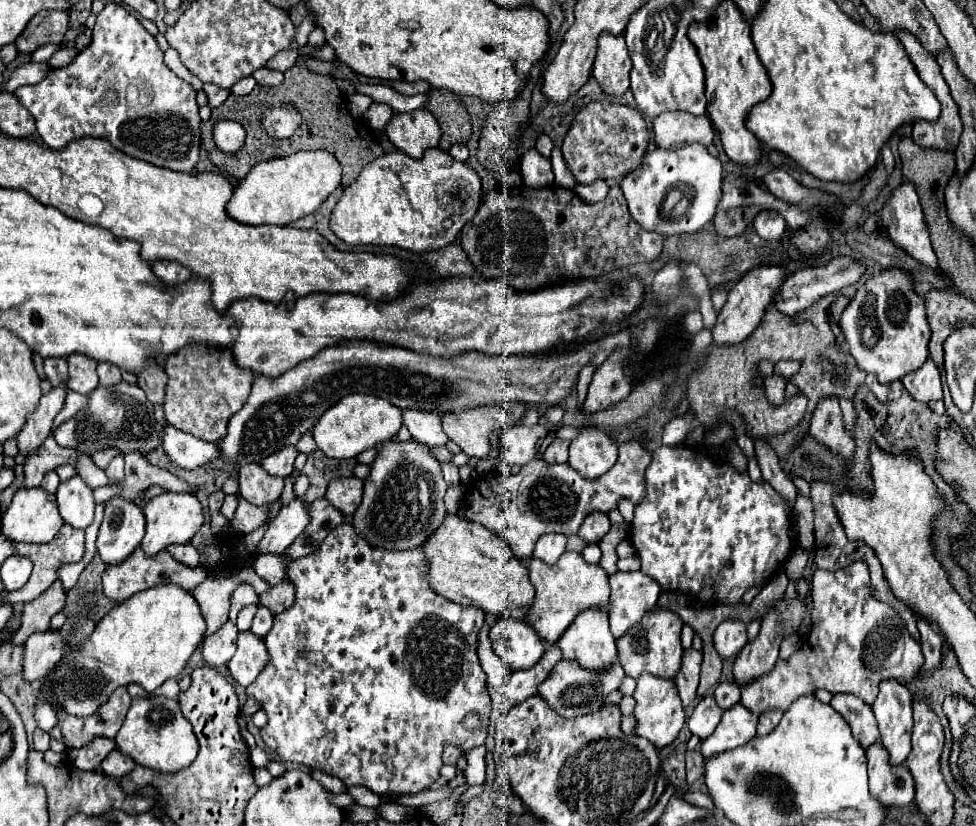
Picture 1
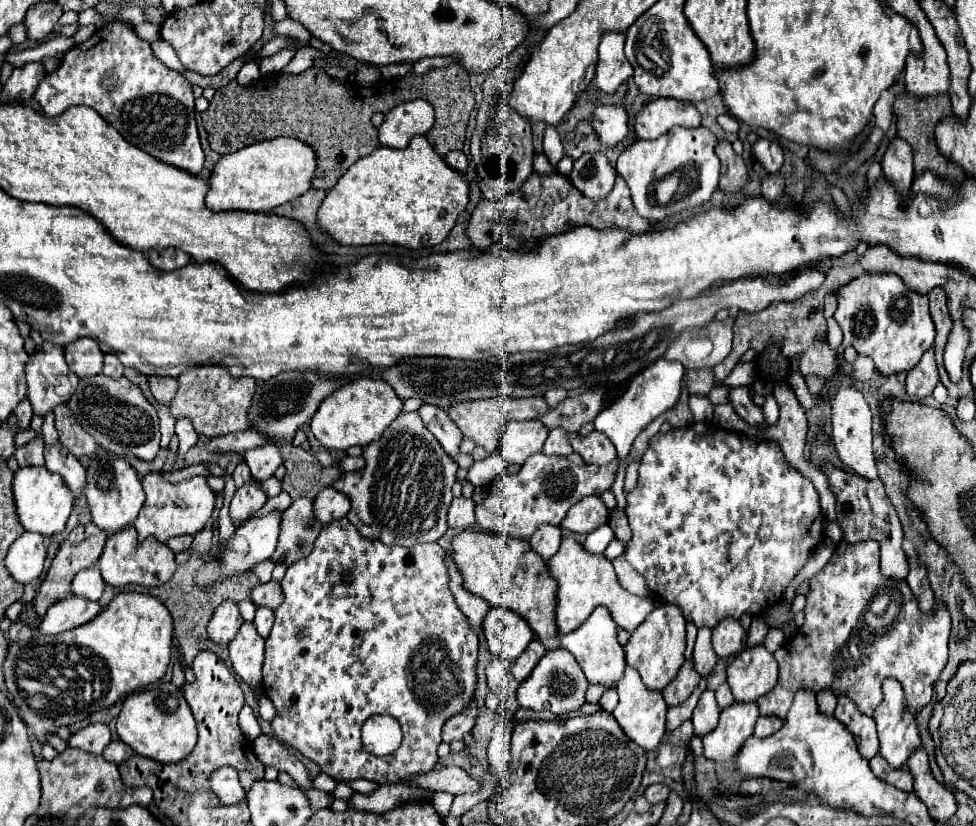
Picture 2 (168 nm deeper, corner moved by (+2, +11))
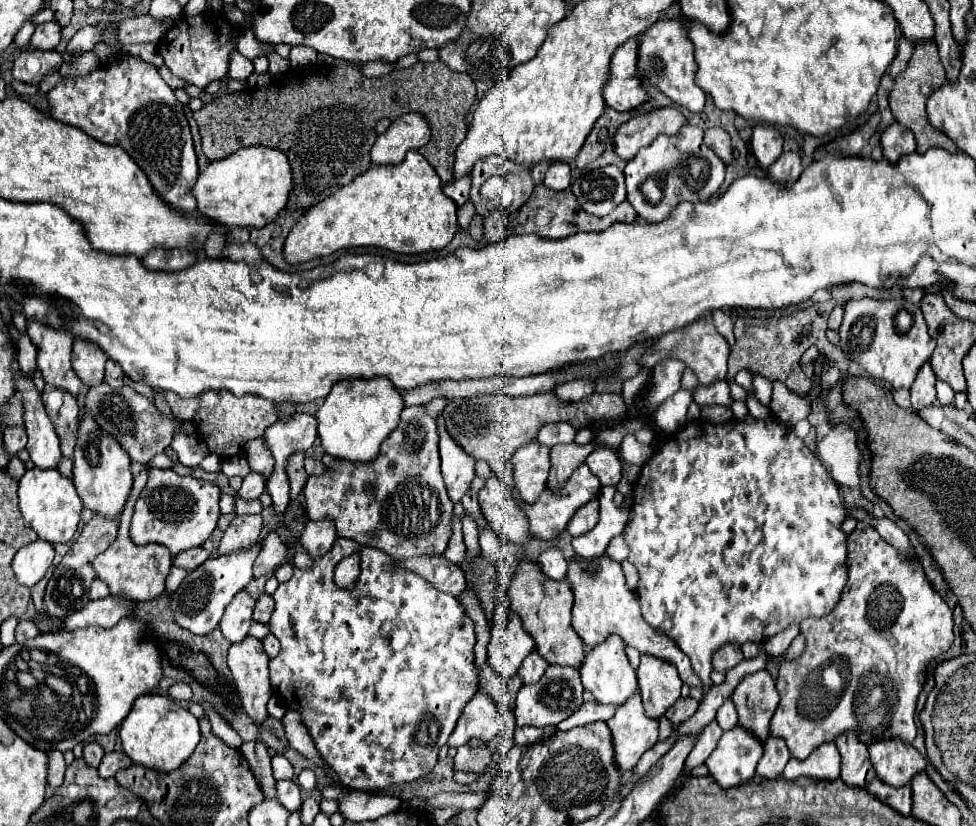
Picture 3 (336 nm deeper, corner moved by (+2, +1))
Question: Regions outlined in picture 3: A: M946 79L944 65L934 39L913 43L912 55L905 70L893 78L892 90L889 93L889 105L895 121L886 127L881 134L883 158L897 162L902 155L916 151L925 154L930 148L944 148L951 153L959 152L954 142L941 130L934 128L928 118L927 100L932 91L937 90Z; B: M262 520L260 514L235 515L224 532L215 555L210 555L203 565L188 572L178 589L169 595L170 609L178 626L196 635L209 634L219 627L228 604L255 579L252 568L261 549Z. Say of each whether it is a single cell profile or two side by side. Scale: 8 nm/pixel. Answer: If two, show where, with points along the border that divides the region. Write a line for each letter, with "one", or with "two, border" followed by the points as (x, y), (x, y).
A: two, border (895, 121), (905, 125), (911, 131), (916, 142), (916, 150)
B: two, border (259, 542), (247, 549), (215, 555)

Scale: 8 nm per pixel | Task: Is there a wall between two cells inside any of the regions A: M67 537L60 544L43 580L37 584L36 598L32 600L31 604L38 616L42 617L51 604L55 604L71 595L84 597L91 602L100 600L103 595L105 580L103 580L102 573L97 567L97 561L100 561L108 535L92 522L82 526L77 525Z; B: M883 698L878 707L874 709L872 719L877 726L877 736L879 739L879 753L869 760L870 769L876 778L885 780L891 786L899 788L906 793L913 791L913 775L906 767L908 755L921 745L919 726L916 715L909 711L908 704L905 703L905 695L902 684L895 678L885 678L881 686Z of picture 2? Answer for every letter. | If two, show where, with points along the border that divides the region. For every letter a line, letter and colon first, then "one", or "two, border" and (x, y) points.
A: two, border (96, 565), (85, 567), (71, 580), (71, 594)
B: two, border (879, 752), (890, 765), (894, 767), (905, 766)

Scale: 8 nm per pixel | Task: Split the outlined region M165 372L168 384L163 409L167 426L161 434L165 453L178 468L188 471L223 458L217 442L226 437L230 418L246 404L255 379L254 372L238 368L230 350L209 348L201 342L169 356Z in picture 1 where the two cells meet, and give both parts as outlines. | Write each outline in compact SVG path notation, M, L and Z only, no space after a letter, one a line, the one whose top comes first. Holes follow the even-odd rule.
M201 342L169 356L165 372L168 384L163 409L167 424L209 442L226 437L230 418L246 404L255 379L254 372L238 368L230 350L209 348Z
M170 424L162 429L161 446L178 468L188 471L209 465L215 459L223 458L217 442L197 439L194 435L178 431Z

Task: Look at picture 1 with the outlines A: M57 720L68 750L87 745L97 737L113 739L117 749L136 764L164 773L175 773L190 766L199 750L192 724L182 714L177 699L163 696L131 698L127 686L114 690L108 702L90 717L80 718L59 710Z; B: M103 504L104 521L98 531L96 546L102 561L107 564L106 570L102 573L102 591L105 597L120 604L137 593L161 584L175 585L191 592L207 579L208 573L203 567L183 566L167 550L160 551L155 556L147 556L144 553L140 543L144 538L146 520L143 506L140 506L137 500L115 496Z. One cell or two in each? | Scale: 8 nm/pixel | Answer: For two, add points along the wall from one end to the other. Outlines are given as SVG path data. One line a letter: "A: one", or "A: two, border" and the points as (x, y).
A: two, border (132, 698), (123, 723), (115, 734), (115, 739)
B: two, border (139, 546), (120, 562), (107, 565)

